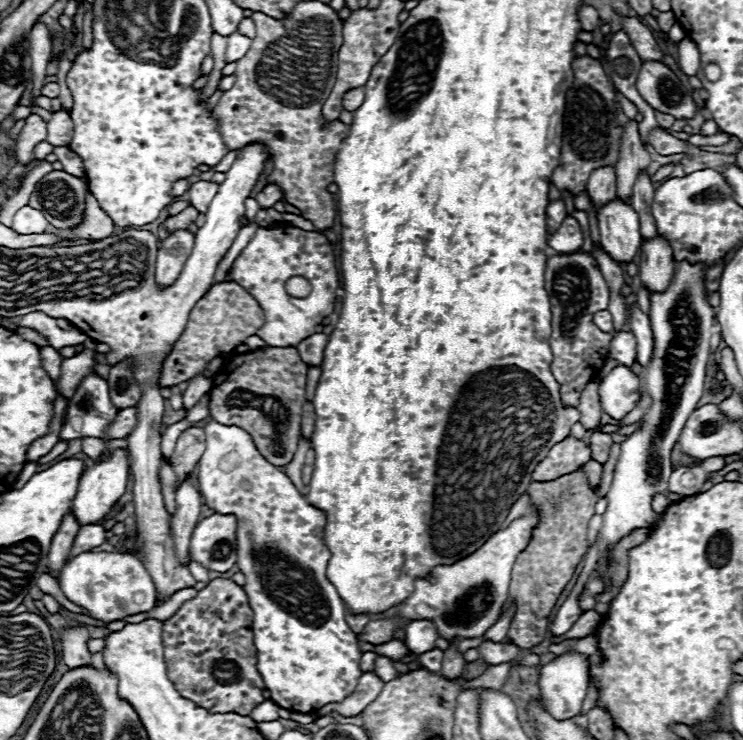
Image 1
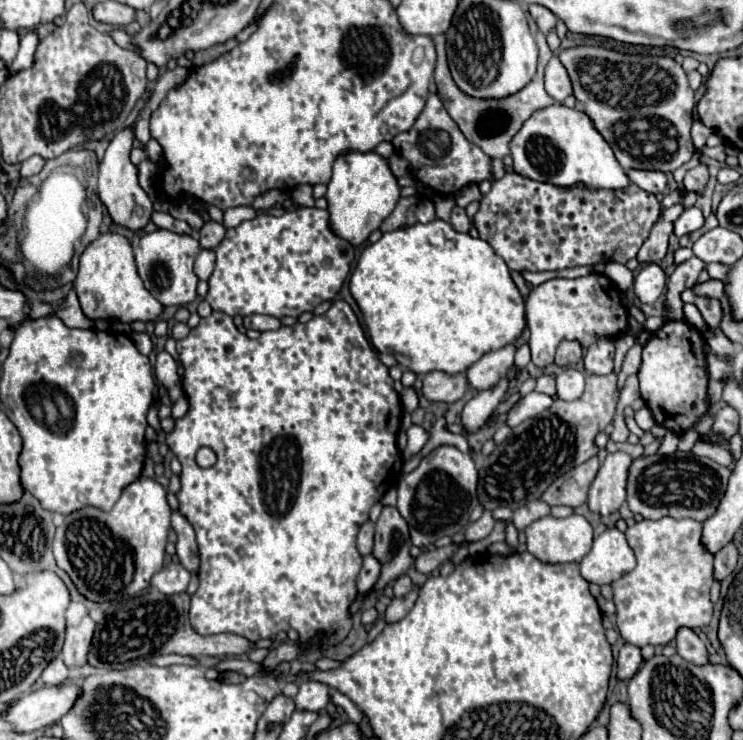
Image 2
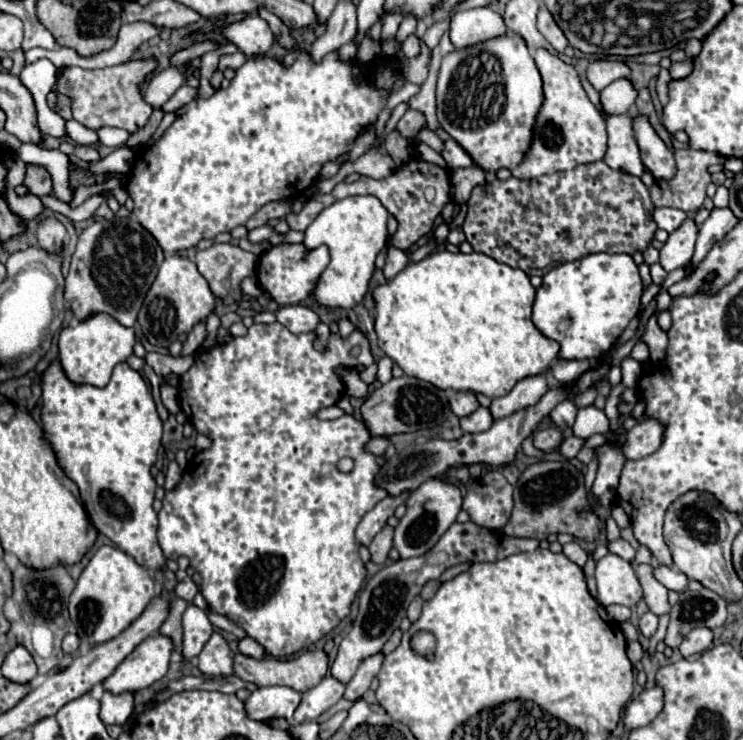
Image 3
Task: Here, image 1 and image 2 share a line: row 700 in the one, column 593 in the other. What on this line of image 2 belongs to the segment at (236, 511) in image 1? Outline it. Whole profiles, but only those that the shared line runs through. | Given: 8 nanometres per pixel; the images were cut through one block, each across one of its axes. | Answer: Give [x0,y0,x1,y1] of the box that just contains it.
[526,274,628,368]

